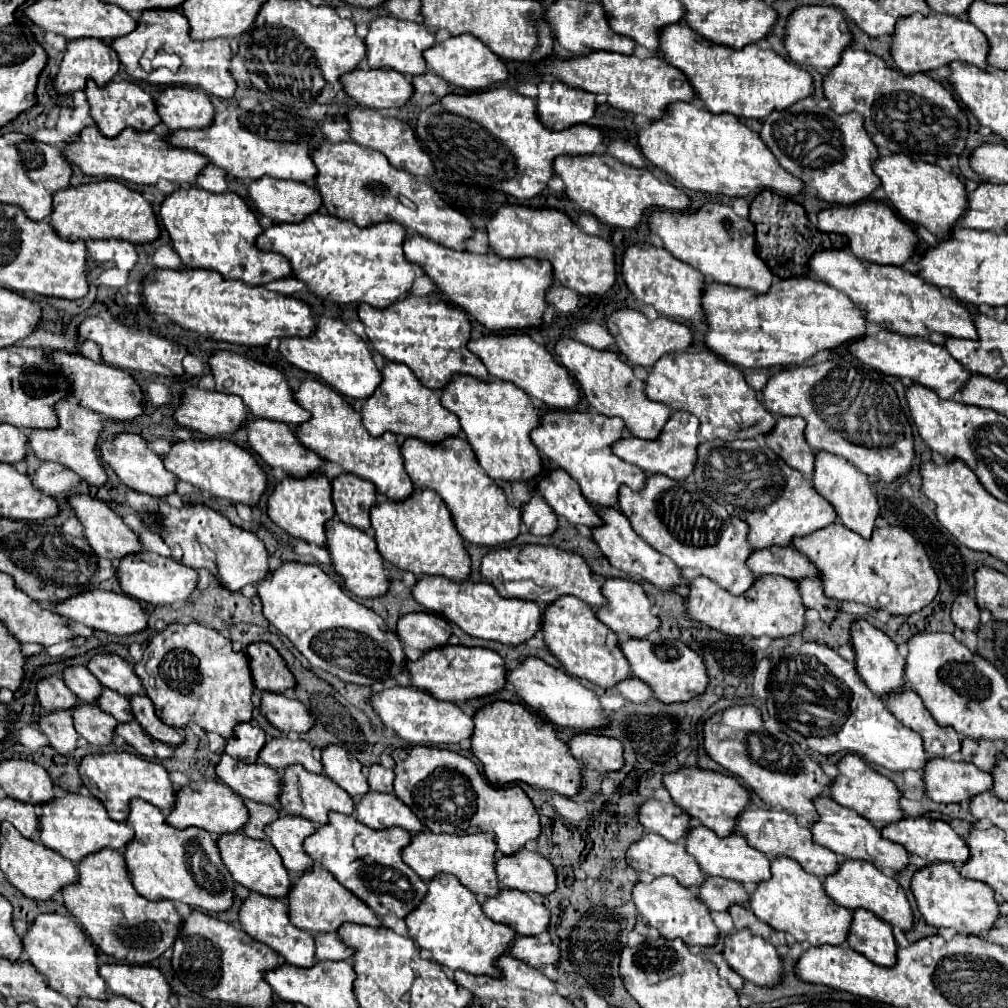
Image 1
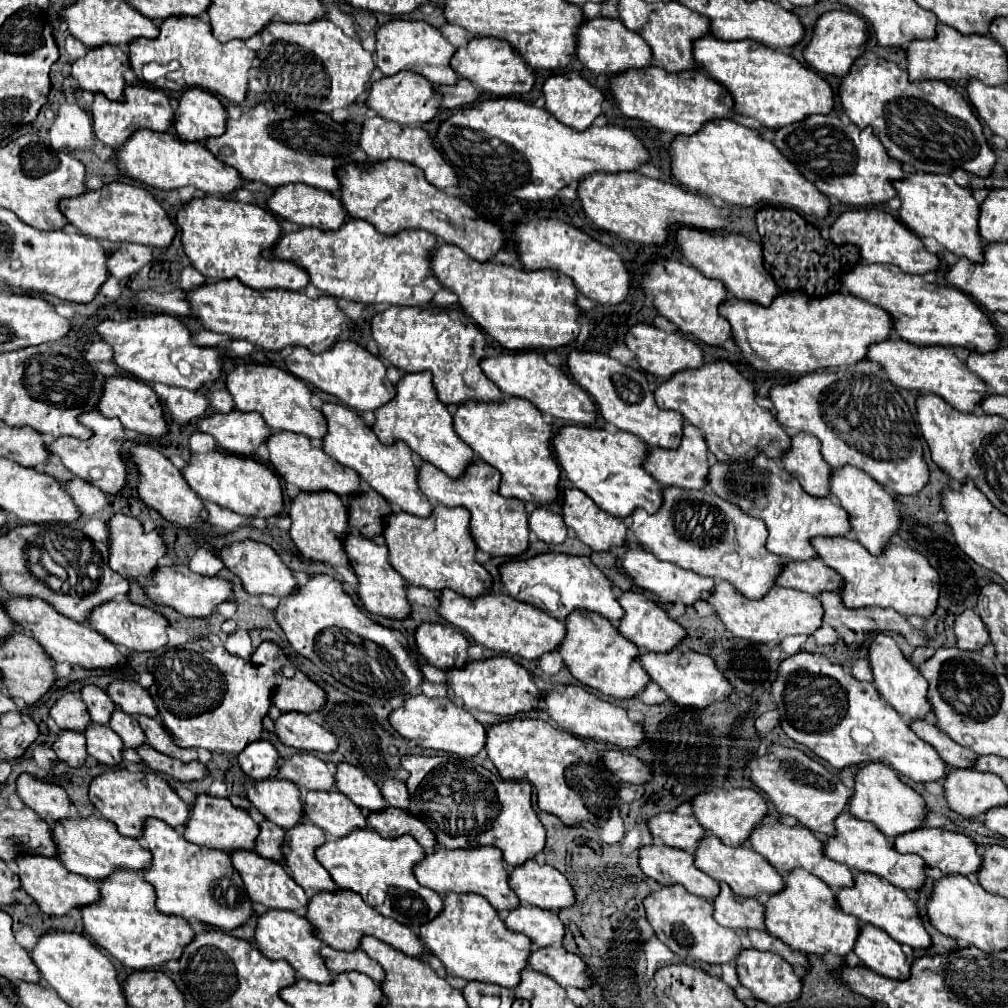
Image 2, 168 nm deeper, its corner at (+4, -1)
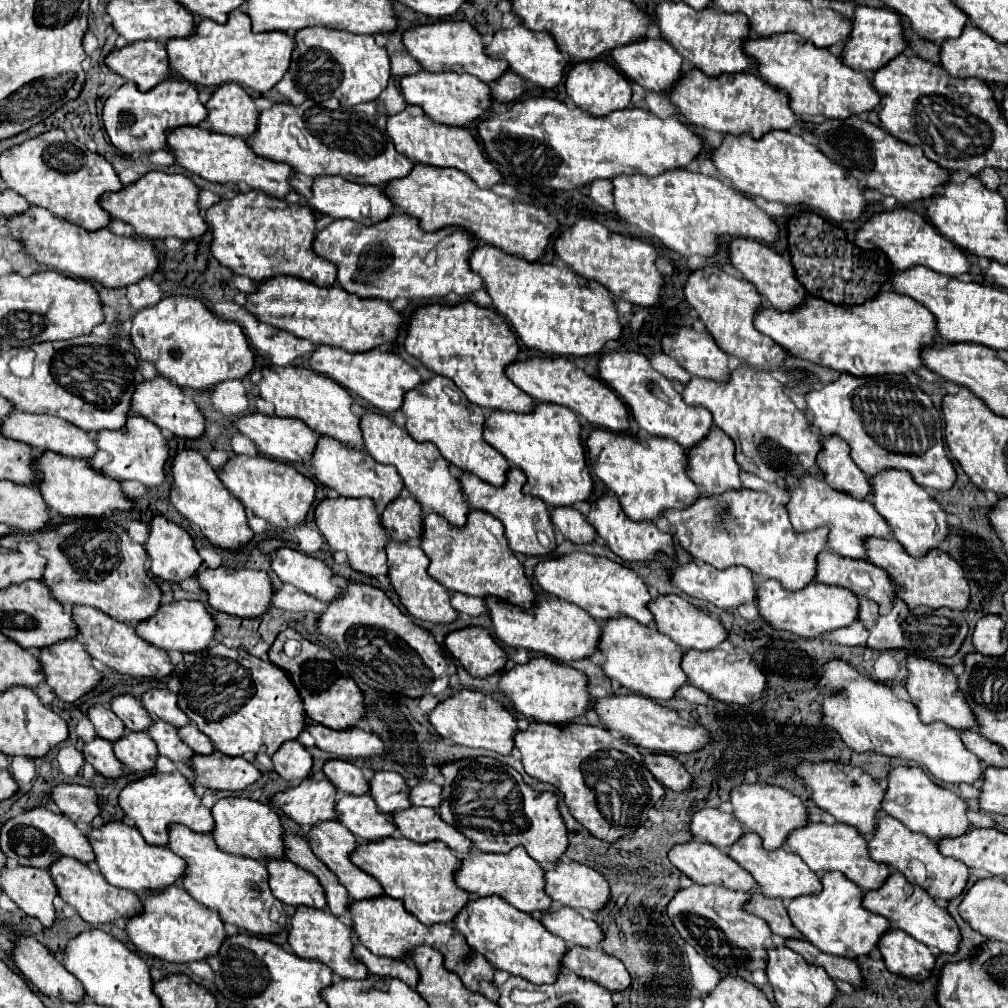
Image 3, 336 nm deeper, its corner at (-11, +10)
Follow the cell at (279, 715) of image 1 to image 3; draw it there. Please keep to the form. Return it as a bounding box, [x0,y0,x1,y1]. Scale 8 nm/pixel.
[309,724,385,760]

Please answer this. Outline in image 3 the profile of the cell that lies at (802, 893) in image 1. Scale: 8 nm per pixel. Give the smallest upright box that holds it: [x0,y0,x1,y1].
[787,872,891,960]

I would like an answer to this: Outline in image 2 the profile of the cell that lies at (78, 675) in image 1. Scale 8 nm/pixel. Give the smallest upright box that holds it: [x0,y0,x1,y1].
[80,685,114,725]

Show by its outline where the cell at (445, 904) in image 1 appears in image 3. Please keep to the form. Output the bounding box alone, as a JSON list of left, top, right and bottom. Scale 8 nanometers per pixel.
[453,896,567,984]

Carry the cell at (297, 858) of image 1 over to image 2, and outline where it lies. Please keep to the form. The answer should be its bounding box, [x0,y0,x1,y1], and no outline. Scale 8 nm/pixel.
[282,821,338,891]

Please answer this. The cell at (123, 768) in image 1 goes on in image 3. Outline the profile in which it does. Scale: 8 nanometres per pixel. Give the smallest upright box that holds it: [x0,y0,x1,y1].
[119,772,215,846]

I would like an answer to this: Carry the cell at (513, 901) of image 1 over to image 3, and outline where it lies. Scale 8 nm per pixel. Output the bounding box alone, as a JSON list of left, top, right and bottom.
[541,906,605,948]

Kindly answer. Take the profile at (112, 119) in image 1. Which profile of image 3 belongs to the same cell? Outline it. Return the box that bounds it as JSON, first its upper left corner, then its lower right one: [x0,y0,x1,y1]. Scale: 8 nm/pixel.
[101,80,207,156]

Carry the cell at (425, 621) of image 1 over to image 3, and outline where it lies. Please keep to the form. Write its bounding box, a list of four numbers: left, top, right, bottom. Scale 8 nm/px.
[445,626,507,678]

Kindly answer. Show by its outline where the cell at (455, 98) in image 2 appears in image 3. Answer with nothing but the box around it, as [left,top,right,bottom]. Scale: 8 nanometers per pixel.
[491,72,525,102]

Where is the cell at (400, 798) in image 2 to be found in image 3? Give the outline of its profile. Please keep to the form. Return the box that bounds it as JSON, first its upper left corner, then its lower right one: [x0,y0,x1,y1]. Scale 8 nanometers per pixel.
[411,782,443,810]

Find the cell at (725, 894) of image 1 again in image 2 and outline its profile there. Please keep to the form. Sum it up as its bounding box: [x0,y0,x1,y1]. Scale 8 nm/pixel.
[712,883,764,929]

